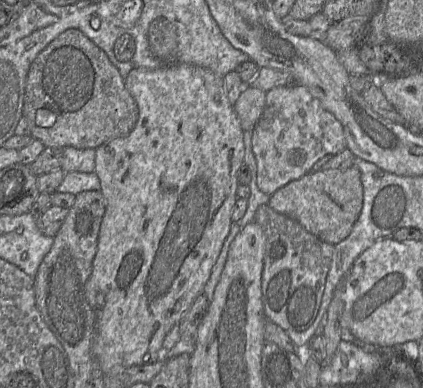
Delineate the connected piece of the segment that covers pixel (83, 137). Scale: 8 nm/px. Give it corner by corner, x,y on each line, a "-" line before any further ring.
70,28
58,35
44,48
31,63
27,78
24,95
22,116
28,120
31,137
40,140
45,147
75,147
78,149
94,148
115,138
128,135
134,128
138,119
138,106
132,95
125,87
125,79
119,70
110,62
106,53
86,37
79,29

